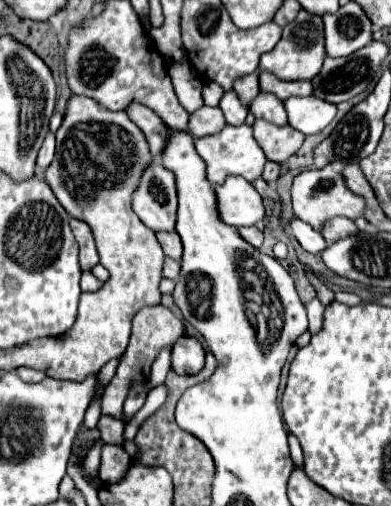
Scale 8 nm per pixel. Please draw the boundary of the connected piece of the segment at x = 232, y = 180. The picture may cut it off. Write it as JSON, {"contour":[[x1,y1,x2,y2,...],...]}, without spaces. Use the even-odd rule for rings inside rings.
{"contour":[[227,177,225,185,215,189,221,219,229,225,257,225,265,221,263,197,257,193,251,181,243,177]]}

